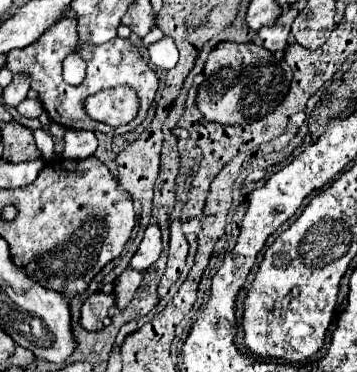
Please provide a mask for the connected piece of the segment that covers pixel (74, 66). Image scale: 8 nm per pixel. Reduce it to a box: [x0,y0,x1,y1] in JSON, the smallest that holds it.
[63,53,85,85]

